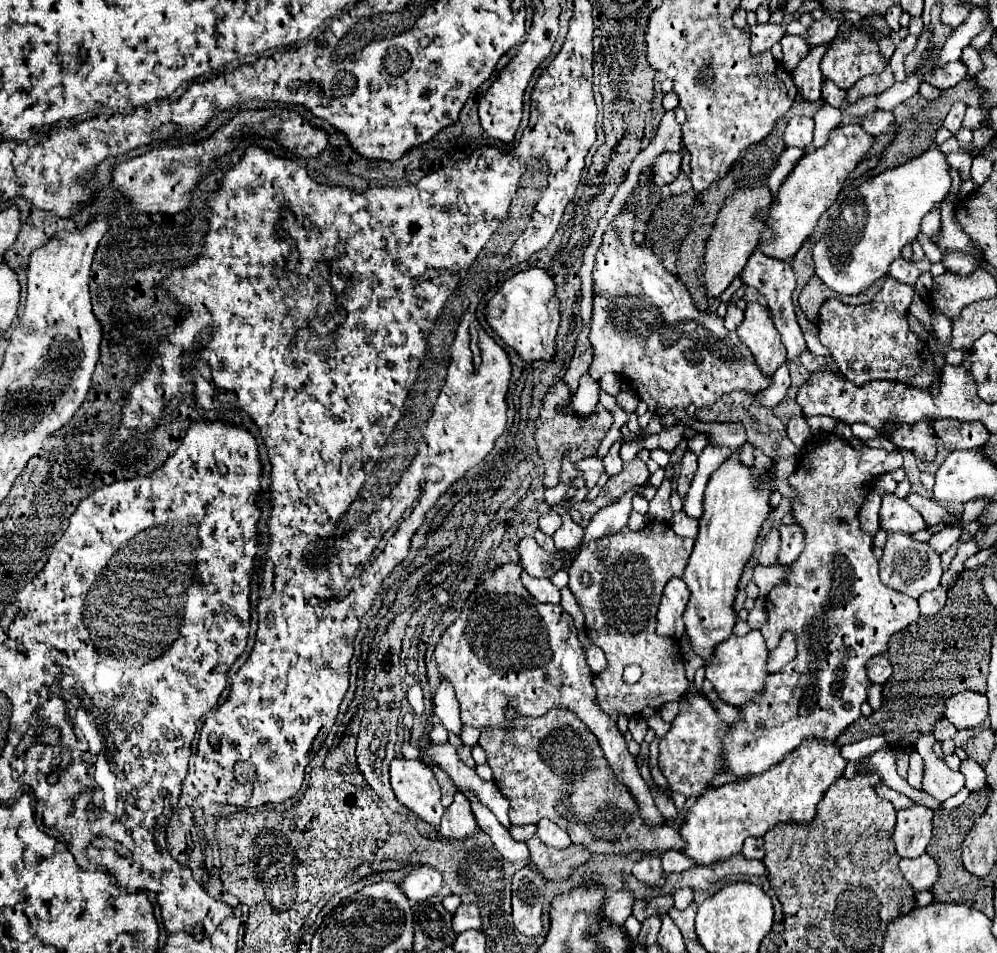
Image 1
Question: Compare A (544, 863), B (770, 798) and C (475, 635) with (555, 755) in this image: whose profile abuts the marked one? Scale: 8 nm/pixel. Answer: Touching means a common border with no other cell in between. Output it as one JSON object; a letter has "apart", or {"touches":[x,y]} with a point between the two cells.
{"A":{"touches":[581,846]},"B":{"touches":[682,839]},"C":{"touches":[598,743]}}

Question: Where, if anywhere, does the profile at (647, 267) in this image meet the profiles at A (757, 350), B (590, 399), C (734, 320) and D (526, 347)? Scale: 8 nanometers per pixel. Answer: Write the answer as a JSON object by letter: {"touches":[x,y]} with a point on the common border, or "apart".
{"A":{"touches":[751,355]},"B":{"touches":[591,377]},"C":{"touches":[726,327]},"D":"apart"}

